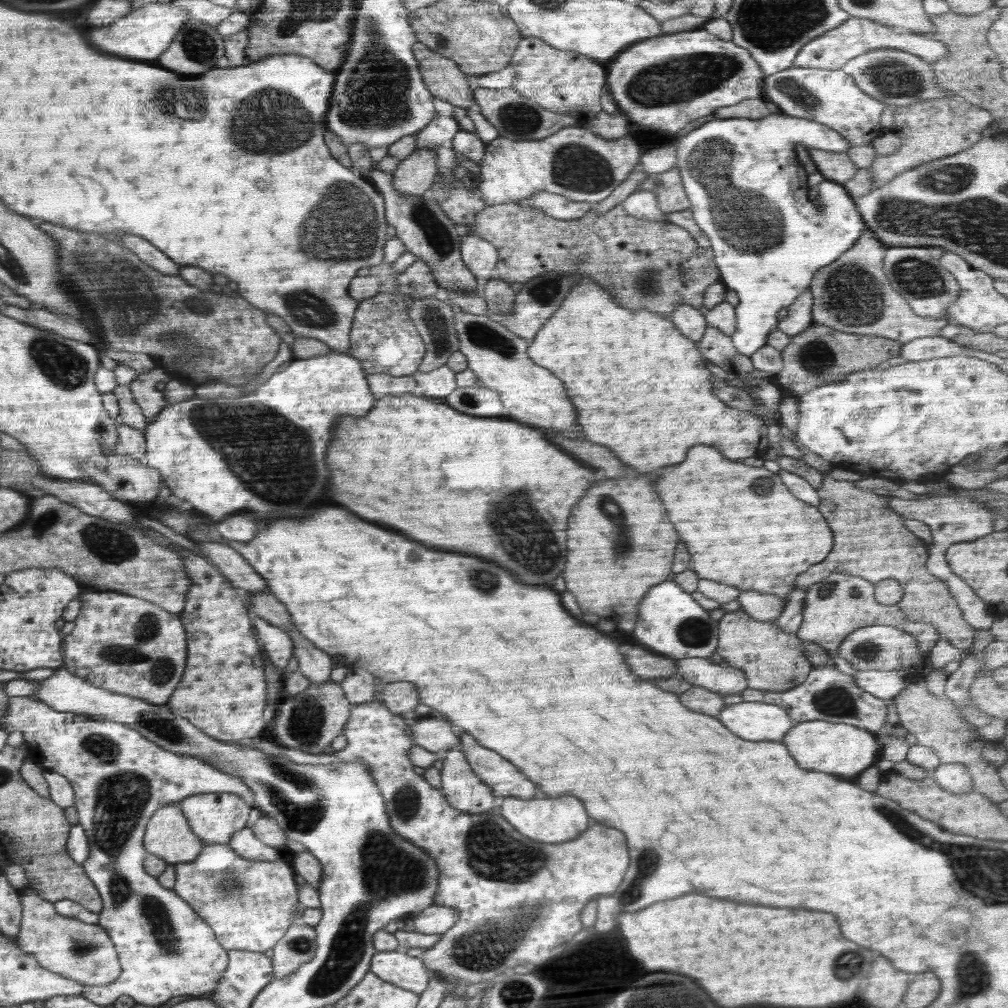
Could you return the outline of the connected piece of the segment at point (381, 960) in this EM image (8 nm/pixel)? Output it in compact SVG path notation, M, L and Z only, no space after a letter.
M404 949L377 951L369 968L378 978L404 990L421 995L428 986L431 972L420 958L413 958Z

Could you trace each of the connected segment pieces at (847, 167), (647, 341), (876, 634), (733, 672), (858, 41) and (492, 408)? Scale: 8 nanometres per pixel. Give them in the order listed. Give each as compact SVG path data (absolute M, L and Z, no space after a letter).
M812 147L809 149L809 154L817 166L818 172L825 179L842 185L854 178L857 173L856 165L845 152L821 151L816 147Z
M582 279L575 285L569 287L569 292L565 296L563 303L536 333L536 337L528 346L527 353L536 364L547 368L552 374L556 374L556 376L564 382L564 386L566 386L566 390L568 390L568 396L570 396L572 404L574 404L574 408L576 408L576 412L578 412L578 424L580 424L580 428L582 428L582 434L584 434L588 440L596 442L596 444L608 446L622 462L630 464L630 466L636 468L638 472L652 472L652 470L656 470L656 468L660 468L660 466L680 464L680 462L686 458L686 450L688 450L690 446L696 446L696 444L714 446L714 448L718 448L718 451L727 459L733 461L743 461L744 458L757 455L758 446L765 444L766 439L765 435L767 429L763 426L763 420L752 411L739 411L728 406L725 402L718 400L718 398L712 394L712 386L710 386L710 384L712 384L712 373L706 368L706 359L702 356L696 344L696 342L688 340L686 336L682 336L682 333L676 328L676 325L672 322L670 317L663 317L647 310L631 311L628 307L621 305L596 281L592 279Z
M881 624L853 630L840 643L836 655L850 662L856 670L919 670L925 675L934 670L929 656L925 658L912 635L899 628Z
M704 657L675 659L677 674L693 686L706 688L722 696L738 695L748 686L745 672L734 666L722 666Z
M848 17L842 24L836 28L822 32L816 38L813 38L808 44L805 44L796 55L793 65L795 67L812 67L816 69L836 70L864 54L869 50L876 48L892 48L910 52L916 56L922 57L924 60L936 62L938 59L943 59L944 54L948 54L948 50L934 40L928 40L924 34L914 33L905 28L889 27L886 28L884 24L877 23L876 21L867 18Z
M480 379L469 387L456 387L444 398L454 410L470 416L498 416L505 414L499 394L486 388Z

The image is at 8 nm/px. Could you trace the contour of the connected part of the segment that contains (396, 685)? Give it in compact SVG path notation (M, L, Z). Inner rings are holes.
M408 681L388 683L382 689L380 702L396 715L412 712L419 704L418 692Z

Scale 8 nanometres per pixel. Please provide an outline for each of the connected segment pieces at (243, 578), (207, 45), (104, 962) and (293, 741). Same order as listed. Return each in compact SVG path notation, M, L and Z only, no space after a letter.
M211 540L200 542L198 546L208 554L214 566L231 584L232 587L244 589L249 592L262 592L269 590L269 586L254 569L253 566L228 544Z
M190 16L190 19L184 21L183 27L180 27L168 48L159 56L160 60L156 60L156 62L160 62L160 66L171 71L184 72L184 74L202 74L202 72L217 67L216 62L224 52L223 37L218 34L213 25Z
M25 892L22 895L22 903L23 918L18 944L24 952L33 954L44 969L90 985L93 989L98 985L109 985L118 980L123 973L122 962L107 929L99 924L88 924L62 916L55 911L55 903L44 900L36 892Z
M331 679L320 686L311 684L306 692L291 698L285 697L278 706L274 720L274 735L278 738L278 744L283 747L294 748L306 754L324 754L331 740L336 735L343 734L351 707L342 688Z

